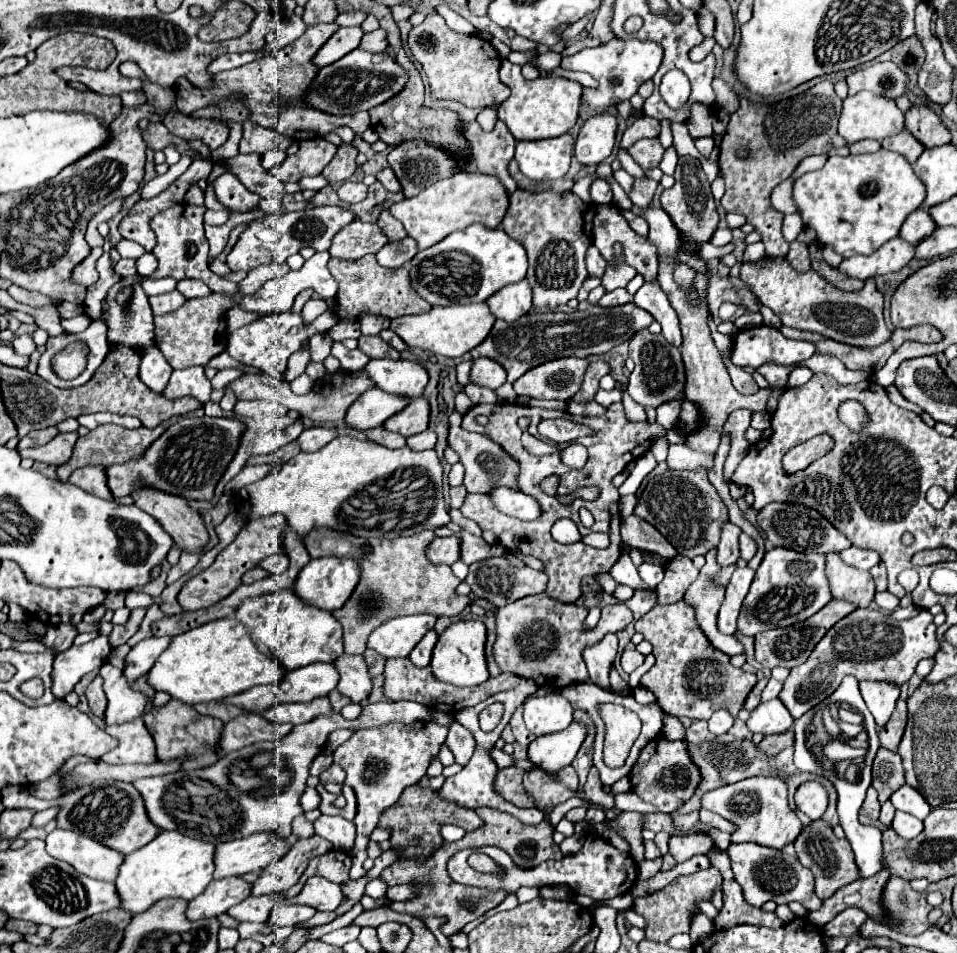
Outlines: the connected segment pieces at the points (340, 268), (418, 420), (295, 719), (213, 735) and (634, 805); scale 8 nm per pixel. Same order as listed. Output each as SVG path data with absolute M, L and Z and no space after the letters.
M365 256L355 262L347 260L329 260L329 270L339 282L339 292L337 292L337 304L341 308L339 318L357 318L359 312L373 312L381 314L387 318L399 318L399 316L409 316L409 314L423 314L431 310L431 304L423 300L413 288L411 288L411 278L407 268L397 268L389 270L377 264L375 256Z
M421 396L419 400L413 400L407 408L403 408L401 412L397 412L395 416L391 416L383 426L391 432L399 432L405 438L419 434L423 430L427 430L429 426L429 402Z
M315 698L311 702L305 702L305 704L277 704L277 706L271 706L269 710L263 712L263 718L271 720L271 722L291 722L293 726L295 724L303 724L303 722L309 722L321 714L327 714L331 712L331 704L329 704L329 698Z
M169 700L165 706L153 706L147 714L143 714L145 726L151 732L155 744L157 744L157 758L159 760L173 760L173 758L185 758L183 768L205 768L211 766L215 760L221 758L217 752L217 742L221 736L223 722L209 716L199 716L191 706Z
M625 792L625 794L615 794L615 804L617 810L633 810L633 812L641 812L641 814L659 814L659 810L647 802L641 802L639 796L635 796L633 792Z

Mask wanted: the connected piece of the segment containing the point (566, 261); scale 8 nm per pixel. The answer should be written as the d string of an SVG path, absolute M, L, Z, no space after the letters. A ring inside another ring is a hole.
M517 188L515 194L511 194L511 204L507 210L507 216L503 218L501 226L503 230L515 238L529 254L529 270L527 280L533 286L533 306L537 308L549 308L555 310L559 306L565 306L571 298L577 296L579 288L587 280L589 272L585 266L585 252L593 244L593 218L597 212L597 204L585 204L579 196L573 192L527 192Z

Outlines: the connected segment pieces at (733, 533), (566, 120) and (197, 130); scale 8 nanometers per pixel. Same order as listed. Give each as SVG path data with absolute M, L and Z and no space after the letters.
M725 524L721 542L717 547L717 562L722 566L736 564L739 558L739 534L741 530L735 524Z
M503 60L499 80L511 90L511 96L499 106L499 118L507 124L515 140L555 138L569 132L575 126L583 92L583 86L579 82L553 74L539 76L537 80L525 80L521 76L521 66L511 64L509 60Z
M169 112L163 118L163 124L167 126L167 130L173 136L179 136L183 140L201 140L211 150L219 148L229 136L229 128L225 124L219 124L219 122L207 120L207 118L193 120L191 116L185 116L181 112L173 112L173 114Z

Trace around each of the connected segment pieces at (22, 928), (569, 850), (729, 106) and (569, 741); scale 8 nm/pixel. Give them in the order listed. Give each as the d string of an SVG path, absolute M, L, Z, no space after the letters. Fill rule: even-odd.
M11 918L5 928L7 930L17 930L21 934L37 934L37 924L35 922L25 922L25 920L13 920Z
M573 834L573 836L565 838L565 840L559 844L559 848L561 848L561 852L567 856L567 854L575 854L575 852L579 852L579 850L581 850L581 844L583 844L583 836Z
M715 78L713 80L713 90L715 90L715 94L717 94L717 108L721 110L721 112L725 112L725 114L733 114L737 108L739 108L739 98L737 98L737 94L729 88L729 84L725 82L725 80L721 80L721 78Z
M573 720L571 728L555 732L551 736L539 736L529 746L529 760L543 770L561 770L569 766L587 738L587 726Z

